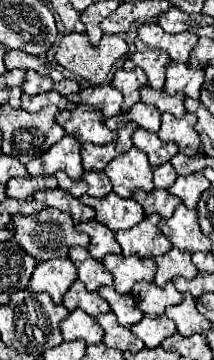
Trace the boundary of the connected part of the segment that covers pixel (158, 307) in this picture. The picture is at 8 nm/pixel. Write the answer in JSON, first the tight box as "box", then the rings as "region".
{"box":[131,281,183,317],"region":[[[141,281],[131,289],[131,295],[137,307],[149,317],[159,317],[167,307],[183,301],[183,295],[173,287],[171,281],[165,287],[157,287],[155,283]]]}

